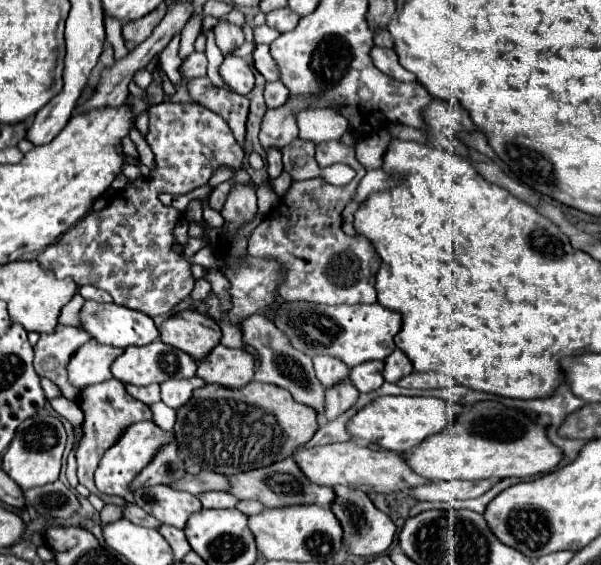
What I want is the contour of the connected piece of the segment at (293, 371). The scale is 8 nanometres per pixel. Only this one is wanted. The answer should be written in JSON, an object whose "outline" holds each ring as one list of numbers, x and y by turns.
{"outline":[[252,315,250,319,246,319,246,323,242,325,242,335,244,341,252,345,260,355,260,365,256,367,256,375,254,375,256,381,278,385,290,391,294,401,312,407,314,411,318,411,318,415,324,415,324,387,314,373,312,359,306,353,298,351,290,343,290,339,282,331,278,331,278,327,268,317,262,315]]}

